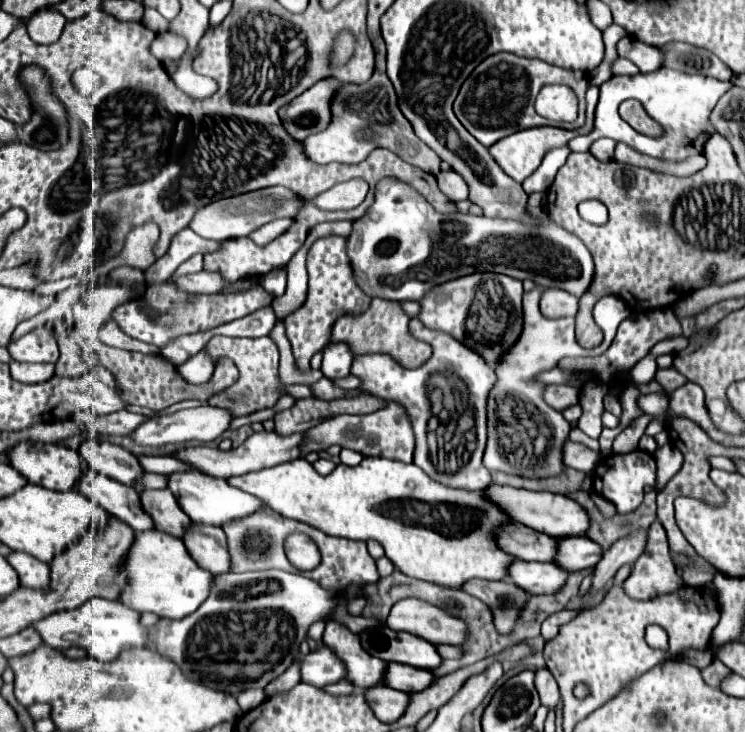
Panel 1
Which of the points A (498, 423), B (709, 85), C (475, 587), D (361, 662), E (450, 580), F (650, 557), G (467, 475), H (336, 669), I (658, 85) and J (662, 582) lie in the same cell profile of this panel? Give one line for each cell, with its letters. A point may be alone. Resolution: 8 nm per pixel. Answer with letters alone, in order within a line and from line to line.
A
B I
C
D
E
F J
G
H

